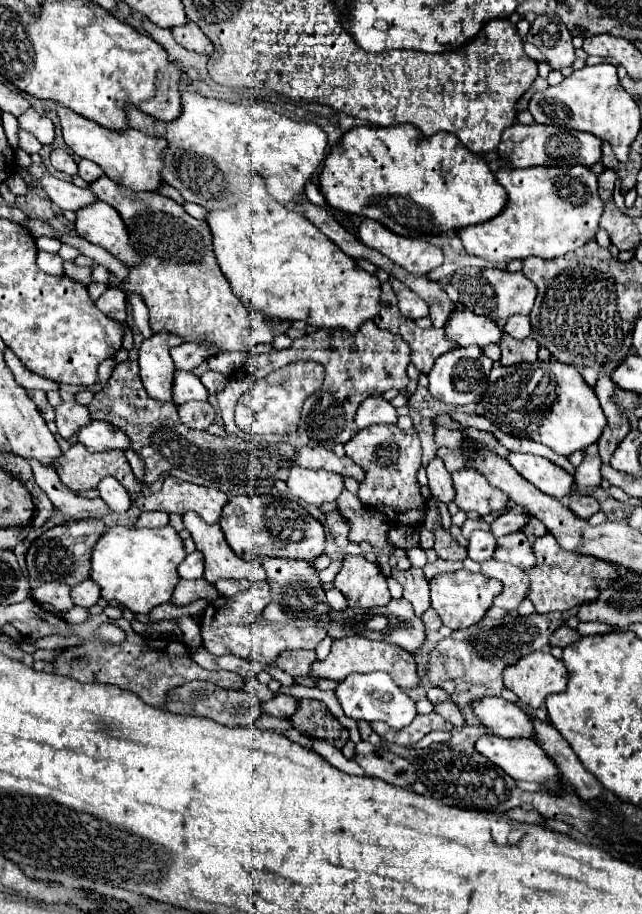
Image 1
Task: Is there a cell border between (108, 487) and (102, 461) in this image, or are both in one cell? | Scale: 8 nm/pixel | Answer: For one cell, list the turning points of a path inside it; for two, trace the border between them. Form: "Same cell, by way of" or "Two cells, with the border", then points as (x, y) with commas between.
Two cells, with the border (96, 488), (99, 485), (99, 482), (105, 476), (114, 476), (121, 483), (121, 486), (123, 486), (123, 488), (125, 488), (125, 490), (133, 497)

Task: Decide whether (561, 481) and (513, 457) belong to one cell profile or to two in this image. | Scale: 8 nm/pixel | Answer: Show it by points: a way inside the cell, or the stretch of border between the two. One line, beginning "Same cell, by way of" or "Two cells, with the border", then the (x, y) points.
Same cell, by way of (537, 470)

